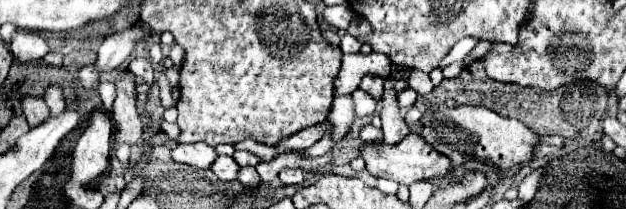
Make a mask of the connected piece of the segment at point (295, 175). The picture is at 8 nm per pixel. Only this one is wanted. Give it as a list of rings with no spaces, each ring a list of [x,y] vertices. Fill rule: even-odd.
[[[282,169],[282,173],[278,175],[280,177],[280,181],[284,183],[284,185],[302,185],[304,183],[304,173],[302,173],[302,169]]]

